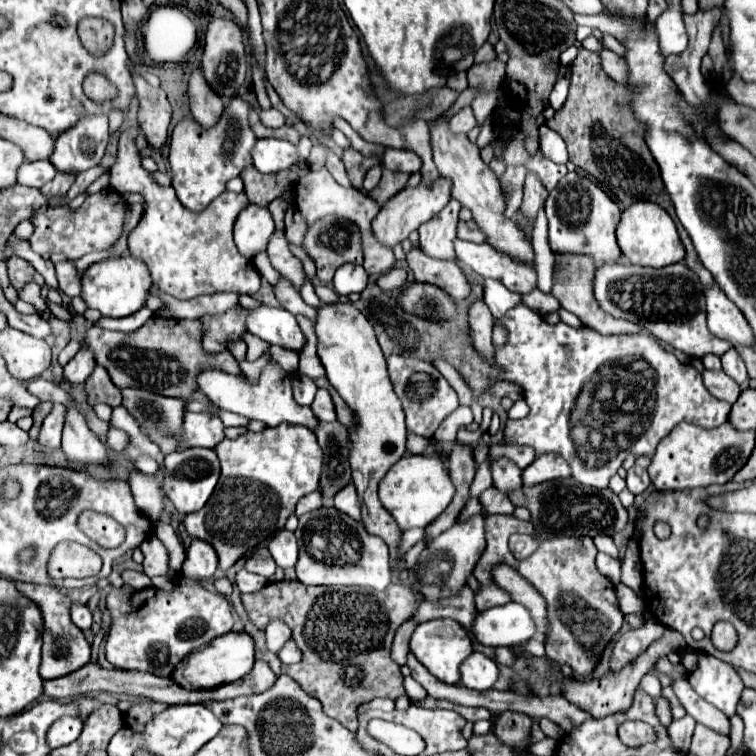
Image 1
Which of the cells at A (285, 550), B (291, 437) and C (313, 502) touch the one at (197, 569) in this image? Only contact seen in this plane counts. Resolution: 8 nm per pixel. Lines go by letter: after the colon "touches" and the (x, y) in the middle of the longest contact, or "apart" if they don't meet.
A: apart
B: touches (207, 544)
C: apart

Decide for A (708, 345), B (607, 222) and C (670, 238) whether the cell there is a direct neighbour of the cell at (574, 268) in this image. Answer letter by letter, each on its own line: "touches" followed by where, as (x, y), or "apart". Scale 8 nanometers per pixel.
A: touches (610, 313)
B: touches (578, 254)
C: apart

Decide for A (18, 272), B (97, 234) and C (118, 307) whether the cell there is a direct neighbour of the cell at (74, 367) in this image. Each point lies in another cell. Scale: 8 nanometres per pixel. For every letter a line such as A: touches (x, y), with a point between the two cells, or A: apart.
A: apart
B: apart
C: apart

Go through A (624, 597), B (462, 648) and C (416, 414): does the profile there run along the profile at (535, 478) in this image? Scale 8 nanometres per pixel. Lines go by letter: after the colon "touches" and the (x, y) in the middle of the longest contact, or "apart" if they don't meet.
A: apart
B: apart
C: apart

